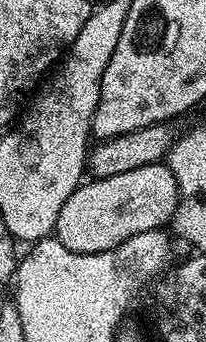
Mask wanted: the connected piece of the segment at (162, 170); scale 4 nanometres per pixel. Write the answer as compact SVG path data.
M150 163L114 177L94 178L80 184L62 206L53 233L73 252L92 255L111 251L137 233L158 230L170 224L179 201L179 186L172 171L165 163Z

